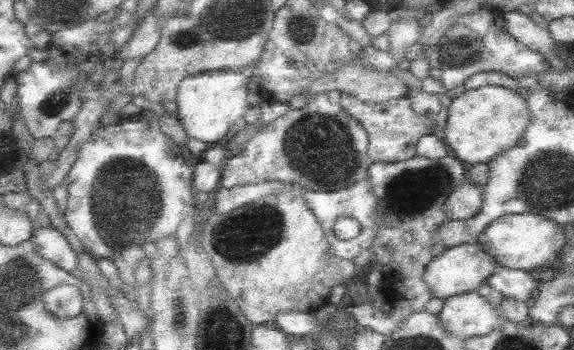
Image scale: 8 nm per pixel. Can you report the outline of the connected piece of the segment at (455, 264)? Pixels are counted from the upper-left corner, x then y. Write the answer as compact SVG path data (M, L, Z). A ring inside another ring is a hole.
M469 242L445 248L441 256L435 257L423 272L422 281L429 287L433 297L446 299L458 294L476 292L476 290L489 279L499 268L491 254L487 254L477 242Z

